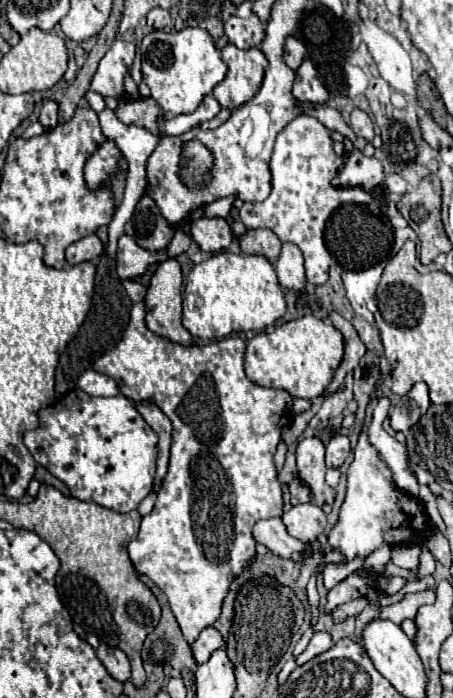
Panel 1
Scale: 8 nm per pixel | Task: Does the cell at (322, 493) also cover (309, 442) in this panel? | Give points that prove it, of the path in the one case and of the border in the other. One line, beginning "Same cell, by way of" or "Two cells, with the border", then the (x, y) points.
Same cell, by way of (318, 460)

